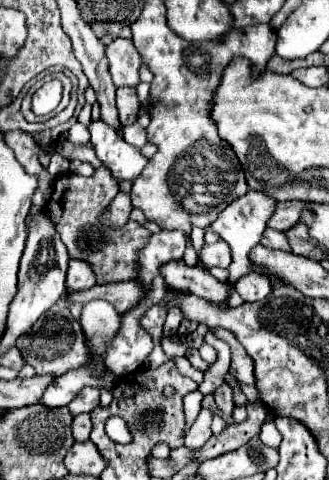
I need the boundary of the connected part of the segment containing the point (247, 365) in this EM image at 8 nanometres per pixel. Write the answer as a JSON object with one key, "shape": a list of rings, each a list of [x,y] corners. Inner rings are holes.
{"shape":[[[215,328],[217,338],[225,340],[231,346],[231,368],[229,372],[243,384],[255,386],[255,372],[251,366],[251,356],[247,356],[247,350],[239,344],[239,340],[235,340],[233,332],[225,330],[225,328]]]}

